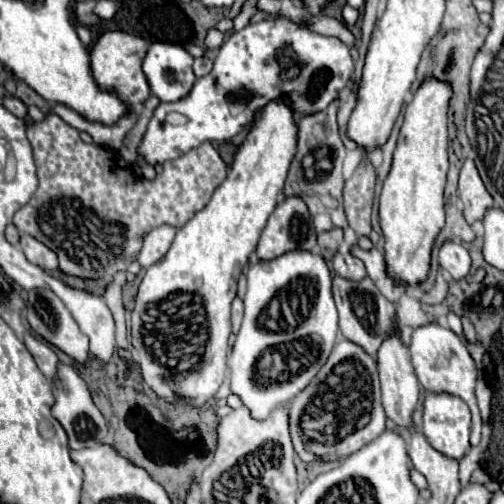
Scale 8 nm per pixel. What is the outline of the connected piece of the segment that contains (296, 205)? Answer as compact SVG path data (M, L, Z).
M286 197L276 205L260 235L256 255L258 259L274 259L292 249L318 249L316 229L312 225L308 207L304 201L300 201L300 197Z

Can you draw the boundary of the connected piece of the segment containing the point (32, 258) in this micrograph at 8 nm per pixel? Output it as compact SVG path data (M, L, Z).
M22 235L20 237L20 247L26 255L26 259L38 267L42 267L44 271L54 271L58 269L58 259L56 253L52 253L44 243L40 243L38 239L34 239L32 235Z

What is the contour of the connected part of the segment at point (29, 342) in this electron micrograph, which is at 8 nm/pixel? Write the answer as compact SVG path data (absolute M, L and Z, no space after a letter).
M32 335L24 337L24 345L32 353L32 357L34 357L36 365L40 367L40 371L52 381L52 377L56 377L56 365L58 365L58 355L52 351L52 347L48 347L46 343L34 339Z

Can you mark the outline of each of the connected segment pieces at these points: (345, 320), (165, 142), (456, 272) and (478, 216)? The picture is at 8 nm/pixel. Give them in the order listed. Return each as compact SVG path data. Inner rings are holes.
M334 277L332 291L340 315L340 331L342 335L360 345L368 355L376 357L376 349L380 349L380 341L384 341L384 333L388 333L388 321L392 321L392 313L396 313L394 303L390 303L374 285L370 277L364 277L360 283Z
M284 17L274 21L248 23L244 29L236 31L224 41L210 75L200 77L186 99L158 105L154 117L148 123L138 153L148 165L154 167L184 155L202 141L228 141L250 125L256 109L264 107L268 101L278 99L280 95L286 95L286 103L294 107L296 117L322 111L330 101L338 99L338 93L346 87L352 71L354 61L350 57L350 47L344 45L338 37L318 35ZM282 45L292 45L298 61L304 63L300 75L292 81L280 81L278 77L282 65L276 61L276 57ZM174 111L182 113L190 121L184 125L168 123L166 115Z
M448 241L440 249L440 265L448 269L456 281L460 281L470 273L470 255L460 243Z
M466 159L460 169L460 199L464 203L464 217L470 225L474 221L482 221L484 213L494 207L494 201L470 159Z

